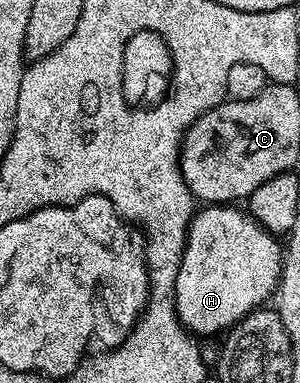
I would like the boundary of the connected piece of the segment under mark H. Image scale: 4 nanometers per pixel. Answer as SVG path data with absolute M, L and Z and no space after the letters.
M210 204L195 215L186 238L186 251L177 279L172 283L172 294L180 322L187 330L199 336L212 336L216 330L229 331L245 314L255 309L258 297L265 290L272 290L279 281L279 270L284 261L281 249L274 250L275 235L267 233L247 213L230 204Z

